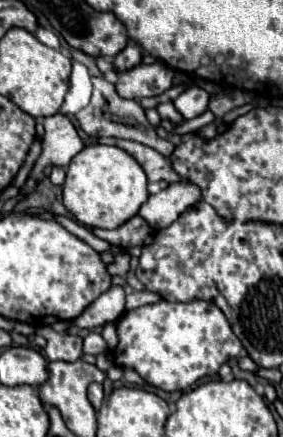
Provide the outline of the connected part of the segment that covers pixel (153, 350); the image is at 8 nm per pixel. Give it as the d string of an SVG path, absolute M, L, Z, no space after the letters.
M167 302L147 304L125 312L117 322L119 346L113 358L119 366L133 368L147 384L173 392L187 390L199 378L213 376L229 358L237 358L243 350L225 316L211 302Z

